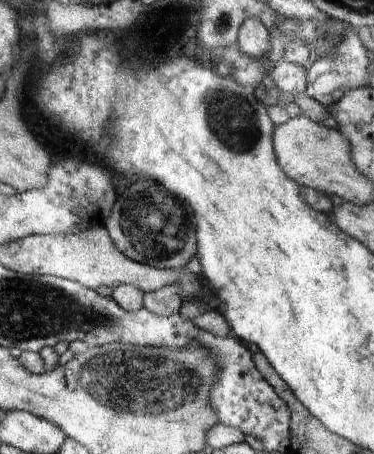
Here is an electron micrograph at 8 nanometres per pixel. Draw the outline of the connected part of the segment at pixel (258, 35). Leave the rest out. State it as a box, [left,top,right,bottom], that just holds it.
[237,18,270,60]

